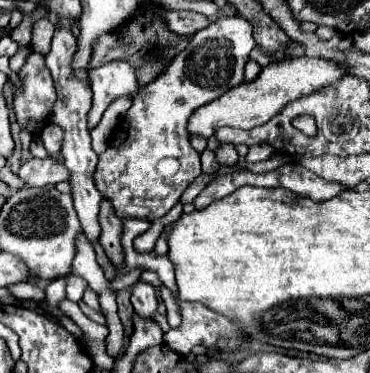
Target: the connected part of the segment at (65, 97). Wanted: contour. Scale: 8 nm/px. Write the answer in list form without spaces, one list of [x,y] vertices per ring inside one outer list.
[[[59,19],[59,29],[53,35],[51,51],[45,57],[47,67],[49,67],[51,75],[53,75],[55,91],[57,91],[57,101],[53,105],[49,121],[55,123],[55,125],[61,125],[63,131],[65,131],[61,157],[63,157],[65,167],[71,171],[69,183],[71,183],[71,189],[73,189],[75,211],[77,211],[79,221],[83,225],[85,237],[89,239],[89,243],[93,243],[93,241],[99,239],[99,221],[97,221],[97,215],[99,215],[99,203],[101,203],[103,197],[99,195],[99,191],[97,191],[97,187],[95,187],[95,183],[91,179],[91,175],[93,175],[93,171],[97,167],[97,155],[91,149],[91,135],[87,131],[87,113],[91,109],[93,91],[91,91],[91,85],[85,79],[75,79],[75,75],[71,75],[71,55],[75,55],[75,37],[69,31],[69,27],[73,23],[75,21],[71,21],[71,19]]]

